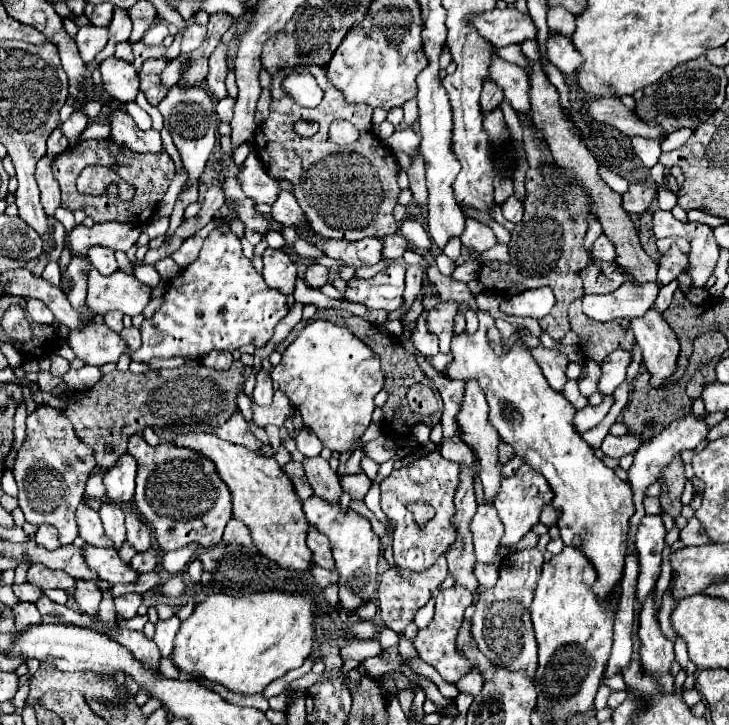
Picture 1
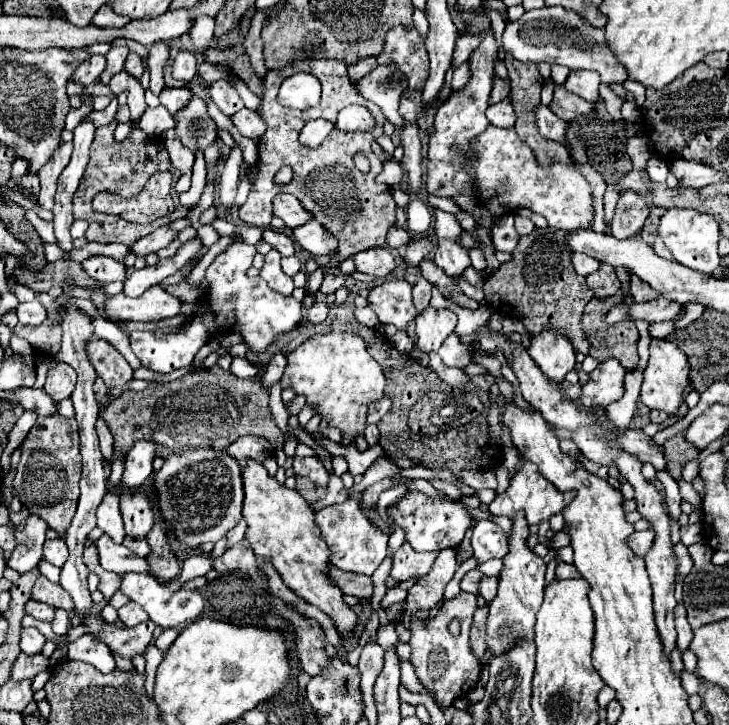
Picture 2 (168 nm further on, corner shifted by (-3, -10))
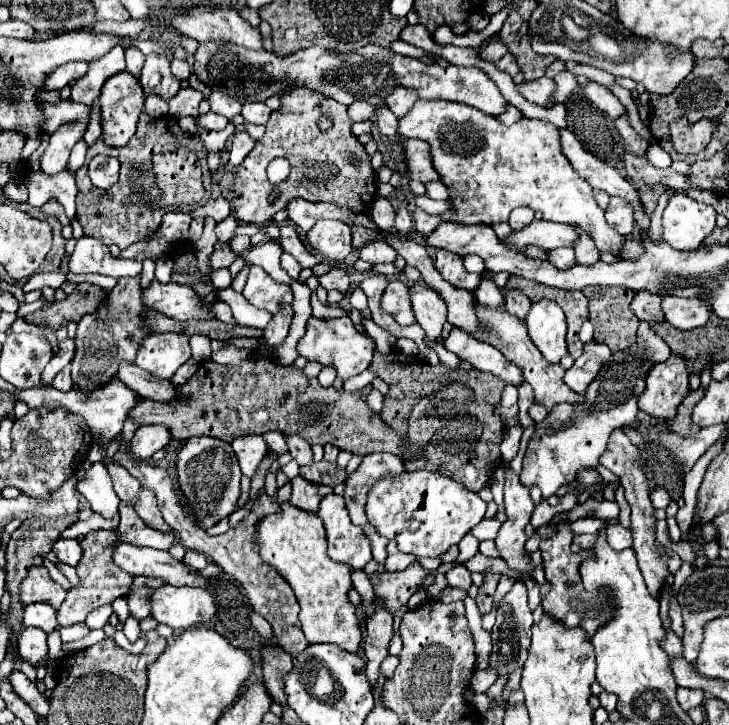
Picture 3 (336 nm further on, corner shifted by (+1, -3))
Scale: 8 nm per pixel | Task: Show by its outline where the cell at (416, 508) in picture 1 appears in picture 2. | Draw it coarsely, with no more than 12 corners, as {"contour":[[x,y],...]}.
{"contour":[[407,492],[387,508],[415,552],[459,548],[461,500]]}

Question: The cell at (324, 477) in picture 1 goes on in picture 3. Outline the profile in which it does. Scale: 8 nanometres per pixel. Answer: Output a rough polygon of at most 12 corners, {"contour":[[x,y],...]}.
{"contour":[[287,437],[291,457],[299,465],[313,461],[311,447],[305,439]]}

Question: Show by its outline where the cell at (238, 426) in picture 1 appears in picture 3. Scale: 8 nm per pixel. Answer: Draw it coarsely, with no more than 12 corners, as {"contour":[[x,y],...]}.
{"contour":[[243,435],[231,443],[243,475],[253,477],[267,455],[263,435]]}

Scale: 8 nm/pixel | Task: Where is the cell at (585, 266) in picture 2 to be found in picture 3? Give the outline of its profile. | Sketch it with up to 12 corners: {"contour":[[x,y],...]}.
{"contour":[[572,247],[553,249],[549,263],[559,269],[576,264]]}

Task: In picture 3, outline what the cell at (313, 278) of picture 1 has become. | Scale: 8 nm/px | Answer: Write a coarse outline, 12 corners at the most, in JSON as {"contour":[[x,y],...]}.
{"contour":[[331,267],[319,277],[325,289],[349,289],[349,275],[345,269]]}

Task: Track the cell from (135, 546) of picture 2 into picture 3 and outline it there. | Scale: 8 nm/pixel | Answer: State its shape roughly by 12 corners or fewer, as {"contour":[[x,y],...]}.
{"contour":[[120,501],[119,539],[153,549],[169,549],[173,533],[149,529]]}

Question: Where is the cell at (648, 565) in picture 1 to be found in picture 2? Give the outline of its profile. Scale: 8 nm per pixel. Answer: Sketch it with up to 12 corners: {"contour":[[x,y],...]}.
{"contour":[[651,530],[627,538],[637,556],[645,556],[653,544]]}

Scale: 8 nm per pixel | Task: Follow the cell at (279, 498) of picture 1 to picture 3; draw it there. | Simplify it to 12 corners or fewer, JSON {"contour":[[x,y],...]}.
{"contour":[[281,503],[253,535],[291,585],[309,643],[359,649],[351,567],[317,513]]}

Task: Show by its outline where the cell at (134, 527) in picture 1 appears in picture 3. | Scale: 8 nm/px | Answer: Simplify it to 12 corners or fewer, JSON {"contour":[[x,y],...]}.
{"contour":[[109,463],[117,497],[133,507],[141,483],[119,463]]}

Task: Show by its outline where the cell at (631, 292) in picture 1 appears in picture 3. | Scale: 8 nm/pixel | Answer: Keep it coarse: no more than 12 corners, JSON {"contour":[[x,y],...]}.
{"contour":[[663,295],[665,319],[677,329],[709,321],[701,299]]}

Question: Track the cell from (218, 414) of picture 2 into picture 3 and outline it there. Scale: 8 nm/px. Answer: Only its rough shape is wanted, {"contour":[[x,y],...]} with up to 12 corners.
{"contour":[[257,355],[205,361],[177,397],[127,417],[179,443],[279,431],[361,457],[419,455],[437,417],[405,441],[359,391],[337,393]]}

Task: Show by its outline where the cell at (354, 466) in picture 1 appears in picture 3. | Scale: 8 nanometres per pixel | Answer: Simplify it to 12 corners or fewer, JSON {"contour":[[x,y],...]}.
{"contour":[[295,477],[291,503],[305,511],[317,511],[321,499],[333,493]]}

